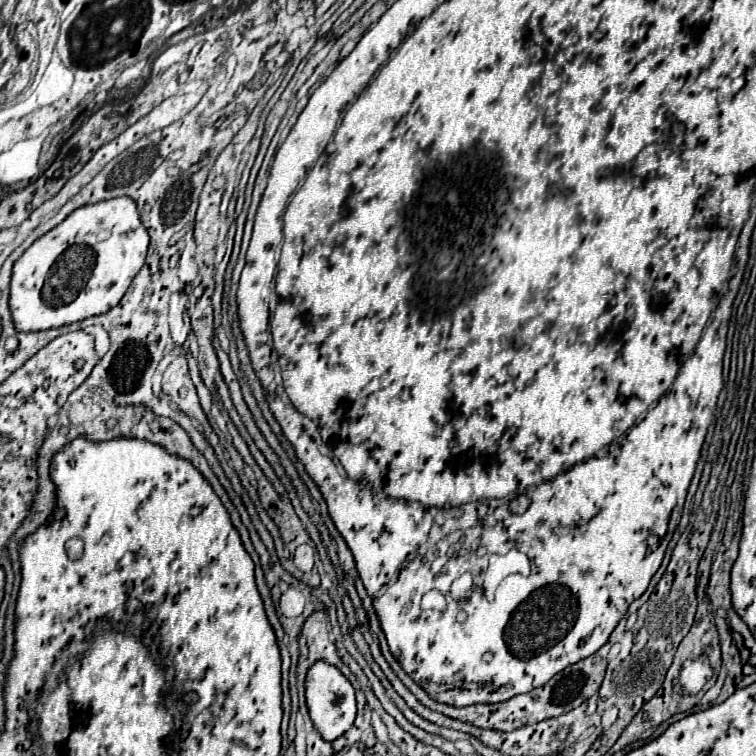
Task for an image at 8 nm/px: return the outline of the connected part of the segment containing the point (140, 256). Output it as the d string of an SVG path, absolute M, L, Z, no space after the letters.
M128 196L112 198L74 210L62 224L58 224L48 234L38 238L14 264L10 310L16 330L40 332L108 312L122 300L132 278L144 266L146 250L148 250L148 232L140 222L132 198Z

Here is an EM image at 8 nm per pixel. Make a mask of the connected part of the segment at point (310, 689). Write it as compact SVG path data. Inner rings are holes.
M316 662L306 676L306 704L310 718L320 732L320 736L328 742L340 738L348 728L352 728L356 718L356 696L352 684L344 678L344 674L326 662Z

